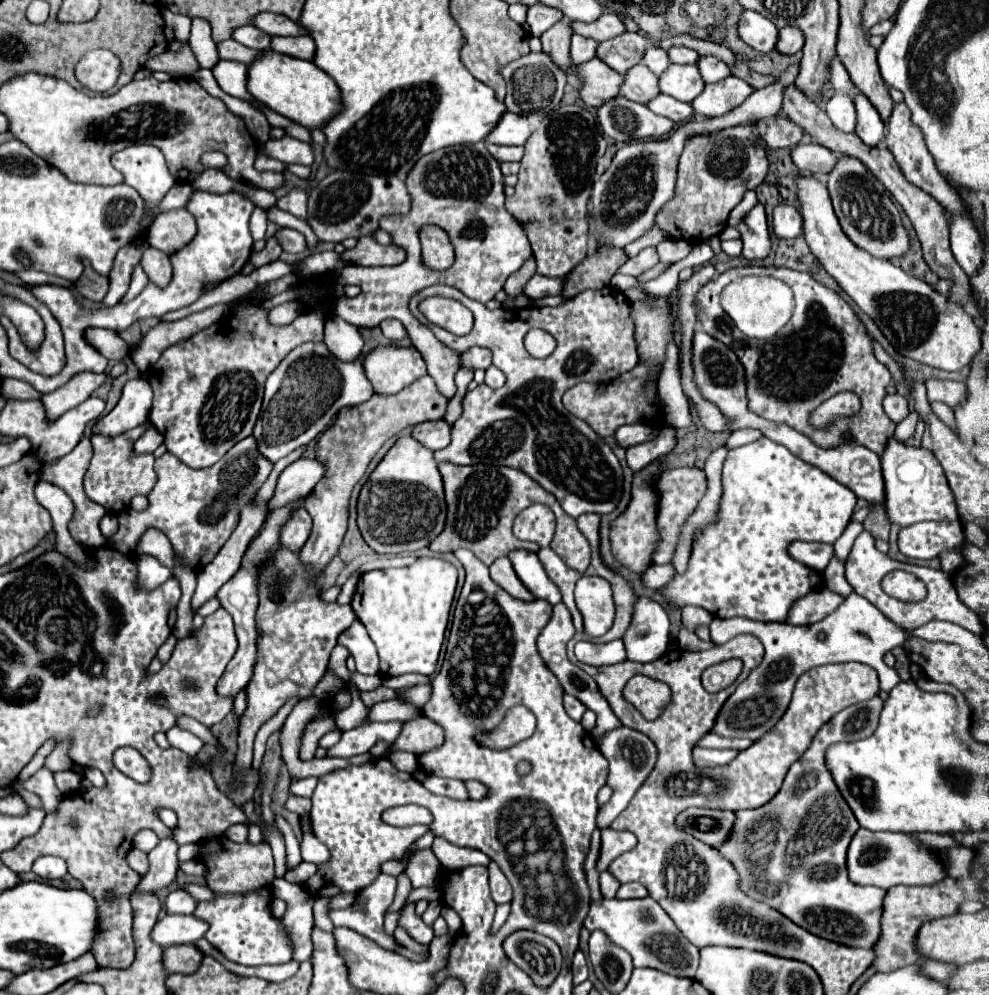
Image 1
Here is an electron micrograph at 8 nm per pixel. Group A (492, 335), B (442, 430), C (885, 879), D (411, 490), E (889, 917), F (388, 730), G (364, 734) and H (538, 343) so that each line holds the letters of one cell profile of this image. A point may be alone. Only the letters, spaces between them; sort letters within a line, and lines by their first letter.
A
B
C
D
E
F G
H

